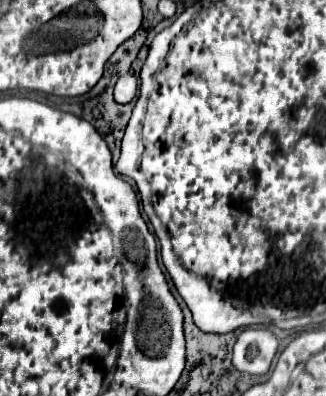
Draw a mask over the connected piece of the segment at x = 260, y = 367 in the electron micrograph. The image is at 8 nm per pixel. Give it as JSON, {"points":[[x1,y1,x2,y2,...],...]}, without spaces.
{"points":[[246,328,240,332,232,364,240,372,248,374,266,374,270,370,270,362,278,350,278,338,266,328]]}

